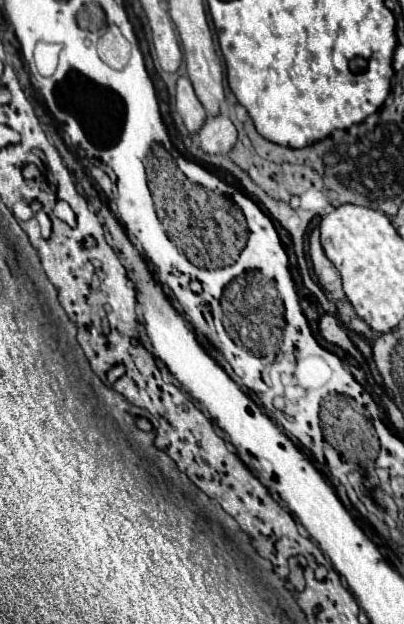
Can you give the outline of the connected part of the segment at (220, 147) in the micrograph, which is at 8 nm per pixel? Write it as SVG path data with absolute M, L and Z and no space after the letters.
M223 114L207 118L203 128L199 130L199 148L207 154L227 154L235 144L237 130L233 122Z

